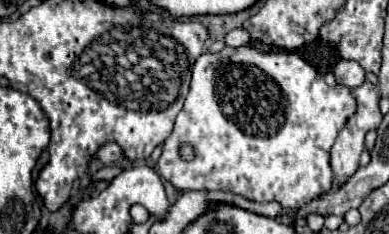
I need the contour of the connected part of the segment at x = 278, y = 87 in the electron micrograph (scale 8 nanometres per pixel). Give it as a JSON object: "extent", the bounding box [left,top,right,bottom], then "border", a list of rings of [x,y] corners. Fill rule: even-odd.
{"extent":[159,47,357,209],"border":[[[225,47],[219,53],[203,53],[191,73],[191,89],[185,105],[159,157],[161,175],[171,181],[175,189],[229,191],[253,201],[277,201],[291,209],[303,207],[331,189],[329,149],[357,109],[349,87],[327,85],[325,77],[297,53],[263,53],[253,47]],[[181,143],[193,145],[195,159],[181,159]]]}

